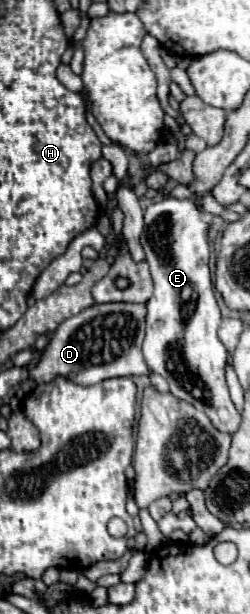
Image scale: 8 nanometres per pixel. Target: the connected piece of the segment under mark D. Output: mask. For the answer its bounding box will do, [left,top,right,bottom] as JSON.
[30,304,150,386]

